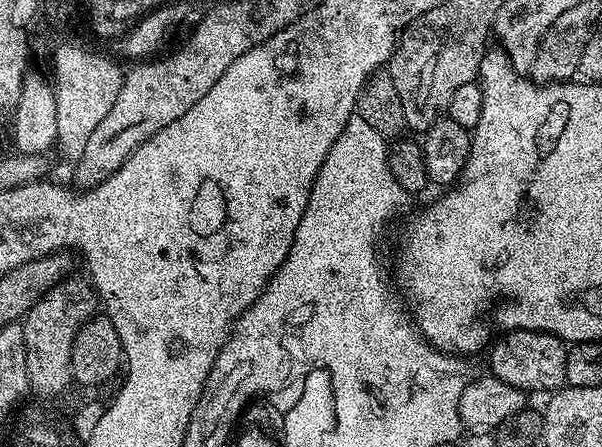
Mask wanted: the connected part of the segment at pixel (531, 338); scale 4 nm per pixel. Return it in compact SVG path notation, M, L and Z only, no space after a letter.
M513 329L510 333L501 334L489 346L489 372L496 379L508 383L508 387L521 389L527 395L533 395L533 393L550 395L566 385L567 348L567 342L551 333Z

